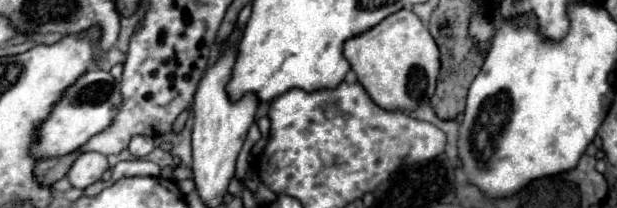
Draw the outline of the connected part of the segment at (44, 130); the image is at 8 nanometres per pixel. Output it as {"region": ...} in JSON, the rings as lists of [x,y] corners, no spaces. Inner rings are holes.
{"region":[[[91,68],[87,70],[67,92],[63,94],[61,102],[55,104],[51,116],[41,124],[37,132],[37,142],[33,144],[35,158],[49,158],[49,156],[63,156],[79,146],[83,146],[91,136],[107,130],[119,108],[121,108],[121,82],[115,80],[109,72]]]}

